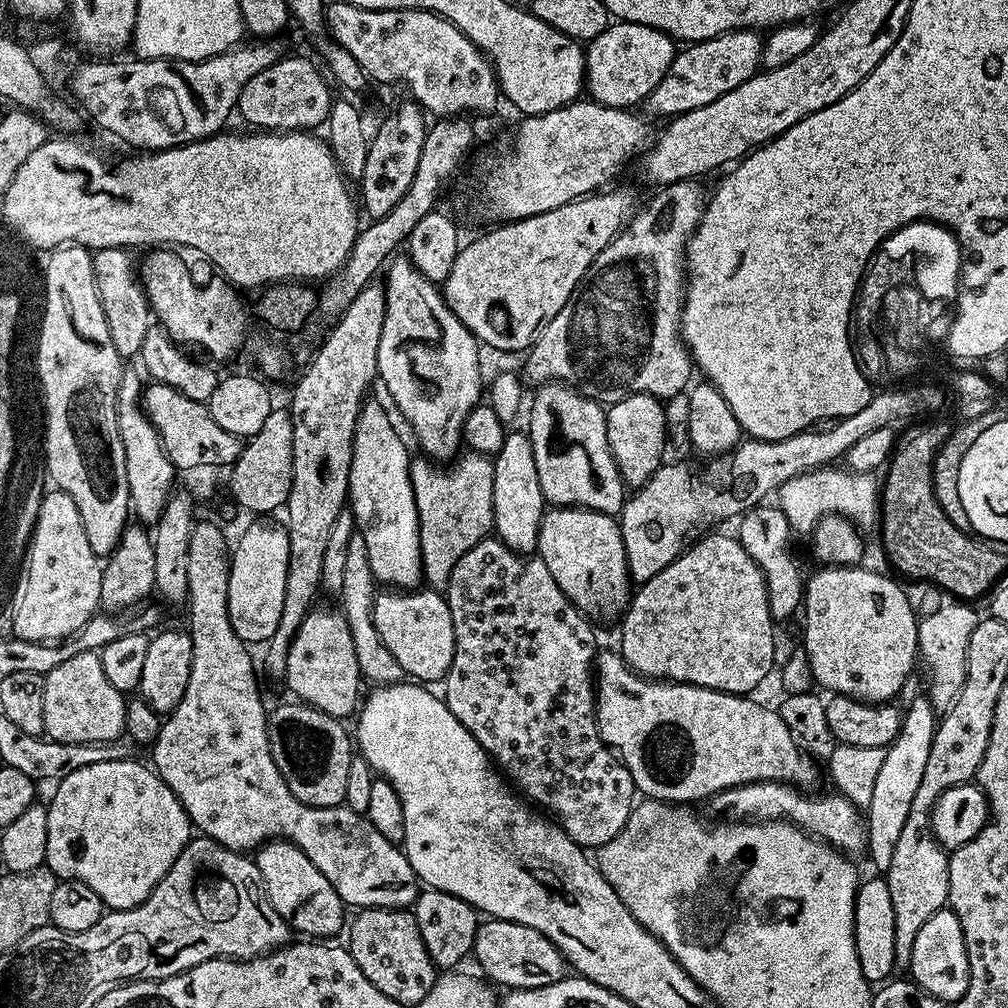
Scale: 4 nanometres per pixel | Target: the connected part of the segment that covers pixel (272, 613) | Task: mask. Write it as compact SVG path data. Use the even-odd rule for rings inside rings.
M252 524L240 536L240 541L235 541L234 551L232 552L232 569L230 570L230 590L228 591L228 613L230 614L230 626L234 626L234 634L238 638L247 642L249 645L263 645L272 637L274 630L278 630L278 618L282 618L282 602L286 594L286 570L288 569L288 559L290 558L290 542L288 541L287 531L276 524Z

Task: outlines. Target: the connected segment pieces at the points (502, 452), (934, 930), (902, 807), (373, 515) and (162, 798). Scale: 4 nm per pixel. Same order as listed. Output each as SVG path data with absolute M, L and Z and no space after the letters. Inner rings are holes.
M509 431L502 446L492 460L494 470L494 518L492 527L495 535L510 550L521 554L537 551L536 543L540 533L540 523L546 511L546 501L542 494L542 482L538 482L538 466L534 463L534 446L527 431Z
M939 908L926 921L926 926L918 930L918 938L914 938L910 976L919 988L945 1002L955 1002L962 998L962 994L966 994L970 978L966 942L962 938L962 926L951 908Z
M920 694L901 717L899 733L894 742L886 748L882 767L877 775L872 799L866 809L867 853L875 866L875 871L886 872L898 844L899 835L910 814L910 804L921 786L923 771L926 770L936 732L938 716L927 695Z
M373 398L365 399L360 405L358 422L352 443L352 461L348 479L348 504L356 519L356 530L366 542L370 570L376 582L391 586L396 590L412 590L421 583L420 567L420 527L418 526L418 506L414 502L414 486L410 478L413 457L408 456L408 448L402 437L396 433L388 412Z
M129 758L127 760L119 760L118 762L98 762L94 766L82 766L82 770L74 770L74 774L66 774L66 778L58 781L55 785L56 793L53 794L52 801L47 801L46 804L48 809L48 825L46 826L44 864L60 880L86 882L86 886L90 886L90 890L94 890L94 894L98 894L98 898L102 898L105 909L108 910L137 908L152 893L152 888L158 886L158 882L168 873L170 866L174 866L178 854L182 854L182 850L194 836L194 825L189 820L186 810L180 804L180 799L172 793L170 786L166 786L166 782L162 777L157 776L147 763L144 764L139 764L136 758Z

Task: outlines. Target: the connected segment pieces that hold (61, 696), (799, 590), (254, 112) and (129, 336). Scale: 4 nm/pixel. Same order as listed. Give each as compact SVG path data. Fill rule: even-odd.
M99 652L74 654L44 677L44 730L49 740L105 744L125 735L126 696L114 690L102 670Z
M777 506L764 507L751 508L749 512L745 512L743 516L739 517L738 539L746 550L746 554L750 554L750 558L754 558L754 562L762 570L766 582L770 614L773 621L780 622L787 616L794 615L795 612L797 615L804 598L806 584L802 576L800 580L800 568L796 565L795 558L792 557L794 533L787 522L786 514Z
M287 56L277 60L274 66L254 74L254 78L246 82L240 95L239 115L244 115L252 123L249 125L260 130L316 130L328 119L334 93L328 89L329 81L323 71L320 73L310 61L300 56Z
M98 248L92 252L94 282L102 310L106 314L106 326L110 326L110 338L122 358L139 357L142 342L148 329L153 327L154 313L150 307L150 297L138 275L138 264L132 261L128 248Z

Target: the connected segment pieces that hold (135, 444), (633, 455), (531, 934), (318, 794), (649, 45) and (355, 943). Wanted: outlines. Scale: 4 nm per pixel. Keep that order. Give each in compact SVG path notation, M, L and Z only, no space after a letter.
M125 369L121 373L116 395L116 412L119 436L122 438L123 452L126 454L129 501L135 517L137 514L136 518L143 525L152 526L160 520L162 510L165 509L165 504L174 491L176 469L161 446L159 434L141 408L144 381L142 382L140 378L141 373L138 370L137 372Z
M643 392L622 398L617 404L607 409L606 415L610 450L614 454L614 462L618 466L620 476L629 489L640 488L660 469L665 459L664 444L666 448L668 427L664 417L663 403L655 396Z
M488 918L480 922L477 926L471 955L474 958L476 956L477 962L480 963L481 970L479 971L493 985L501 989L504 987L504 990L550 986L564 979L570 972L568 961L558 950L558 946L554 946L554 942L546 938L546 934L525 924L509 920Z
M303 702L280 704L268 712L270 754L286 778L286 786L302 802L315 808L338 808L346 798L346 781L350 778L350 762L354 755L354 740L343 727L322 710Z
M623 22L609 23L598 38L586 44L584 79L587 95L597 104L631 109L643 102L658 82L662 82L677 53L678 48L672 37L656 28Z
M362 908L355 915L347 929L346 947L354 962L358 962L358 970L362 970L386 998L394 998L401 1006L422 1002L438 979L438 968L427 954L413 913L398 908Z

